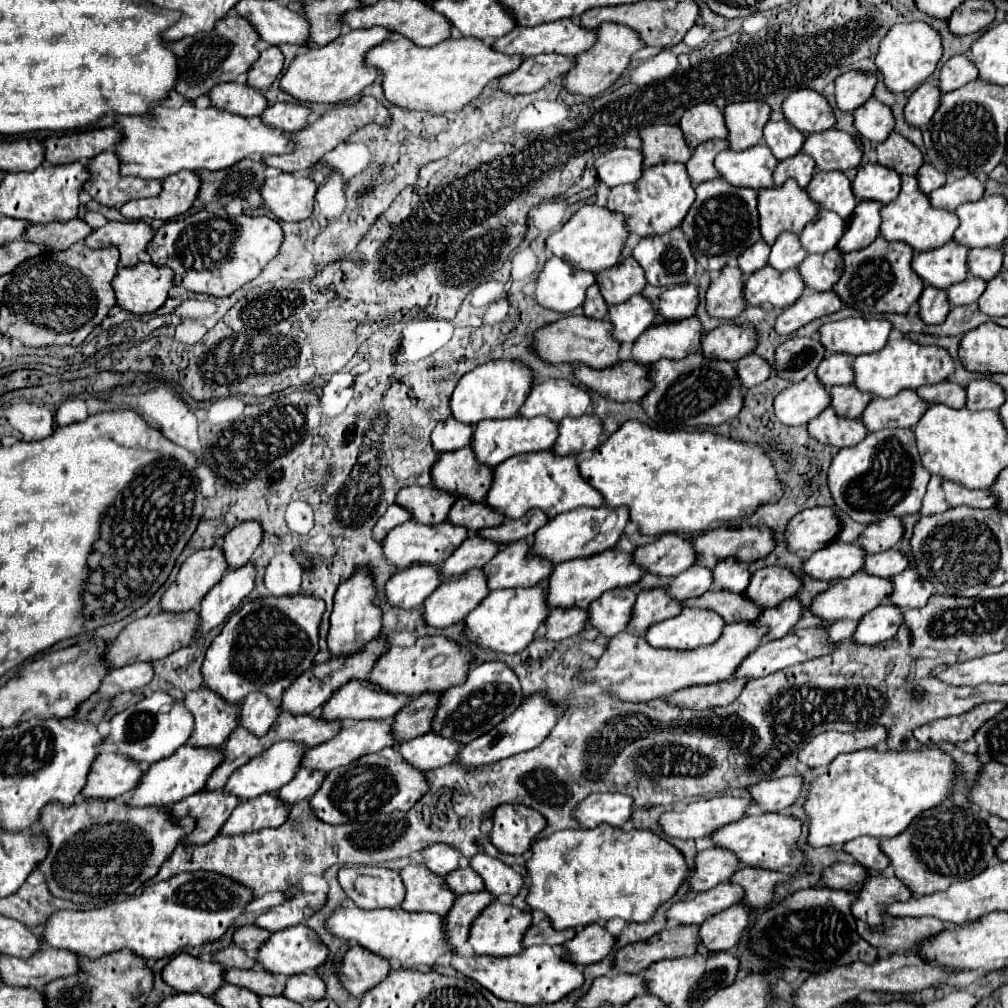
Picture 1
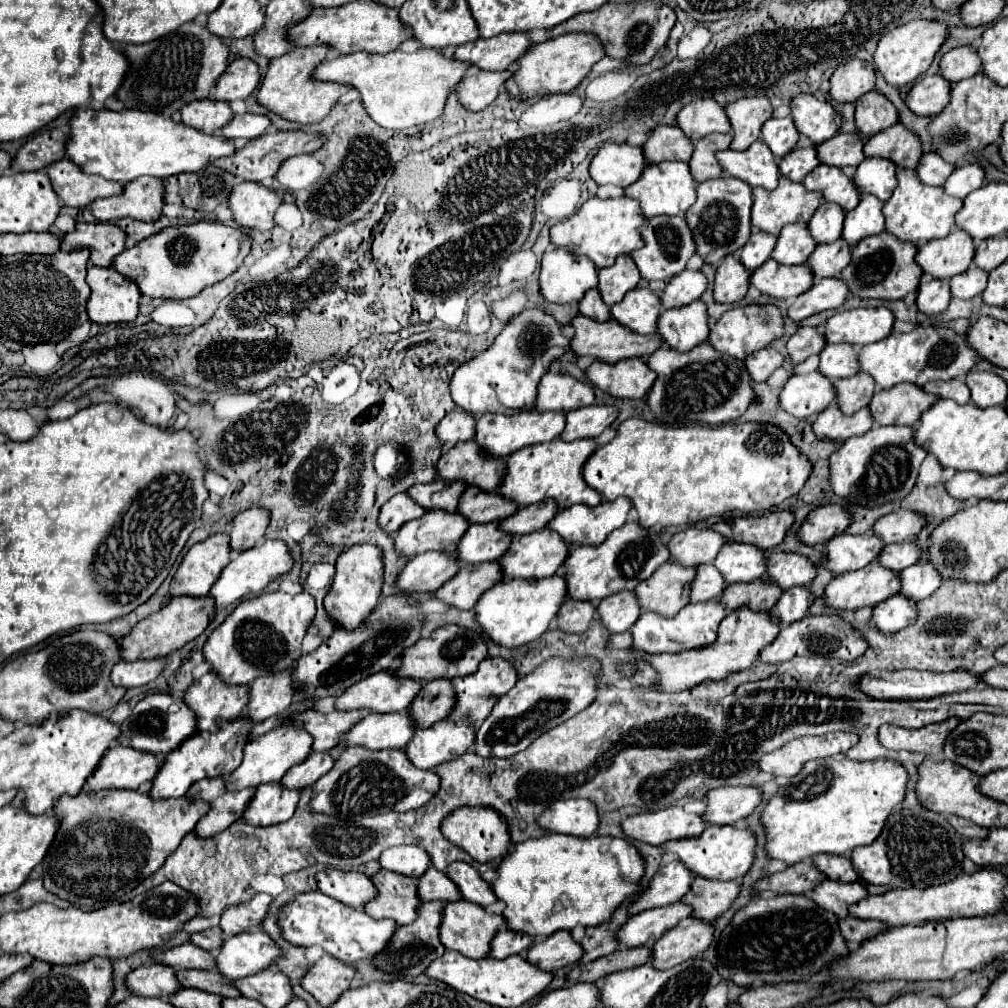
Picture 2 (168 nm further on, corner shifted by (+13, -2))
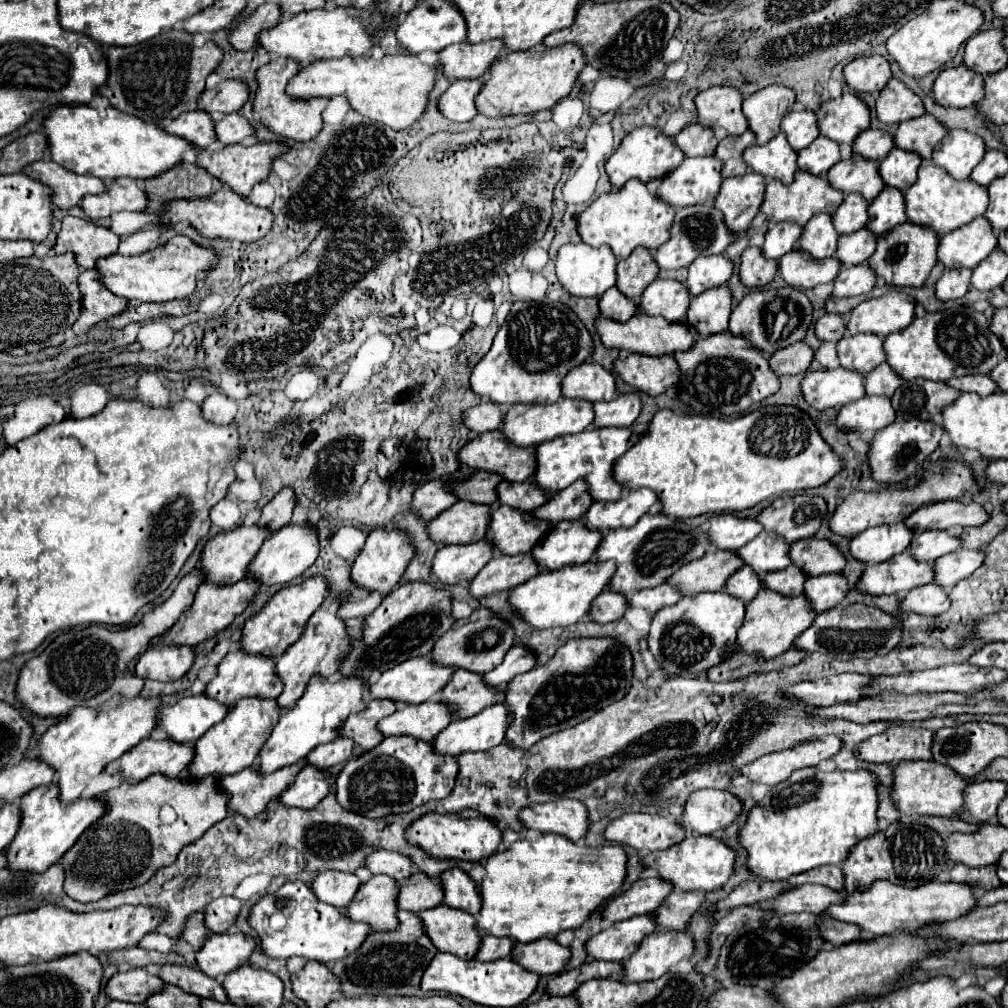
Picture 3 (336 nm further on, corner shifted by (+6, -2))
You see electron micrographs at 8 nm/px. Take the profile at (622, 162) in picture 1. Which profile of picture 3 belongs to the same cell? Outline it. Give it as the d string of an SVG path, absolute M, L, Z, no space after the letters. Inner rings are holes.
M640 127L622 139L620 147L606 161L606 173L610 177L610 183L620 189L630 179L640 179L642 183L648 183L652 179L662 179L664 175L674 171L682 161L684 155L682 151L678 151L676 143L672 143L670 137L664 137L660 131L652 127Z

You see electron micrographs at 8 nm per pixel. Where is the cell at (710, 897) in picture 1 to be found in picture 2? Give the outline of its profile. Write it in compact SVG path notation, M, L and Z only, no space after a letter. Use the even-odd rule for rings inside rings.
M671 903L665 907L647 909L639 915L627 919L621 929L617 929L615 939L625 947L651 947L665 931L675 927L681 919L689 917L691 907L685 903Z

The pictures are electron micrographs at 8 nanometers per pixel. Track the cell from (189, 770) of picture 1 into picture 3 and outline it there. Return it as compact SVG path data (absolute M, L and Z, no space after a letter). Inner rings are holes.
M242 699L236 703L224 721L216 723L208 733L204 733L194 743L194 759L188 765L186 773L188 779L204 779L208 775L222 777L222 775L234 775L240 773L246 767L252 767L254 759L258 757L260 747L266 743L268 735L272 733L272 727L278 723L280 707L276 707L276 701L264 701L264 699Z

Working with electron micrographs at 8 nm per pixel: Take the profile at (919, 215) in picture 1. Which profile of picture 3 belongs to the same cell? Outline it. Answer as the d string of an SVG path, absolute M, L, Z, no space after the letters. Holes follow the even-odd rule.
M922 161L916 183L908 191L904 191L904 201L906 201L906 215L910 223L920 227L932 227L938 235L944 235L984 215L988 207L988 193L986 187L980 187L970 179L956 181L946 171L936 167L932 161Z

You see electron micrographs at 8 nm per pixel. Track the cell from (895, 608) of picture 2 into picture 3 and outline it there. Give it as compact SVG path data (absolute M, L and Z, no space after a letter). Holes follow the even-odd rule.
M928 583L924 587L912 589L902 601L900 601L900 611L908 613L918 613L918 615L940 615L950 607L948 603L948 593L942 587L936 587L934 583Z

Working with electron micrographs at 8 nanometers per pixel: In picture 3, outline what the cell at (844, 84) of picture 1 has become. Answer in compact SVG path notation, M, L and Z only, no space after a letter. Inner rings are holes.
M882 55L858 57L844 67L844 81L858 93L878 93L890 77L890 65Z

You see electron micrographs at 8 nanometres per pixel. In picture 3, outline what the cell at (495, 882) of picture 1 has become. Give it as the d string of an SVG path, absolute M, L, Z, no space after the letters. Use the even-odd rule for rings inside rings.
M452 867L442 875L444 903L480 917L480 891L478 883L460 867Z

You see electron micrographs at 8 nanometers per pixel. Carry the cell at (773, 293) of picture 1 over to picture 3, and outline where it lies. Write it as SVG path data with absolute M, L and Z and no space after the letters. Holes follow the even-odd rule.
M790 251L778 261L778 275L786 285L798 289L812 289L820 283L832 283L838 275L840 263L834 257L812 261L804 251Z

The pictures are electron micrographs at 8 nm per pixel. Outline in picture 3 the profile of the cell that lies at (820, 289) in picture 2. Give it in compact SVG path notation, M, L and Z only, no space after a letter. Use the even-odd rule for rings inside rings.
M862 263L860 267L842 267L832 285L832 297L856 297L868 293L876 283L876 275L872 275L870 267Z

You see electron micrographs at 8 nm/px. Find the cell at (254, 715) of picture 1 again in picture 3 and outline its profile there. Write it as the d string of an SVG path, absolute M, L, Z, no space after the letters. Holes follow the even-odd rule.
M338 597L336 601L330 601L326 607L320 607L306 623L300 639L296 643L292 643L282 657L278 657L278 663L276 663L276 675L280 677L280 681L284 683L284 691L280 693L280 697L276 699L278 705L282 709L290 709L296 705L296 701L304 695L310 679L314 675L320 675L320 677L326 677L326 679L332 679L336 677L336 667L340 663L340 659L346 655L346 649L348 645L352 645L352 639L346 635L346 627L344 623L336 617L336 611L340 607L340 599Z

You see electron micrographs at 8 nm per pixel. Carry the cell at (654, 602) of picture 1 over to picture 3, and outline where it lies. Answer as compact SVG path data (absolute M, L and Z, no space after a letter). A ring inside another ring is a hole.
M710 547L704 557L680 567L666 583L674 585L682 597L704 591L722 591L728 575L742 565L744 563L740 563L740 557L734 551L716 551L716 547Z

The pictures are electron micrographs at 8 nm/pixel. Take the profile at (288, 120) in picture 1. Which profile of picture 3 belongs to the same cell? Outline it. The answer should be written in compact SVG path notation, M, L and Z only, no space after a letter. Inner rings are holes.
M238 113L224 115L220 121L216 121L216 135L222 143L244 143L244 139L254 137L256 129L250 125L250 121Z

